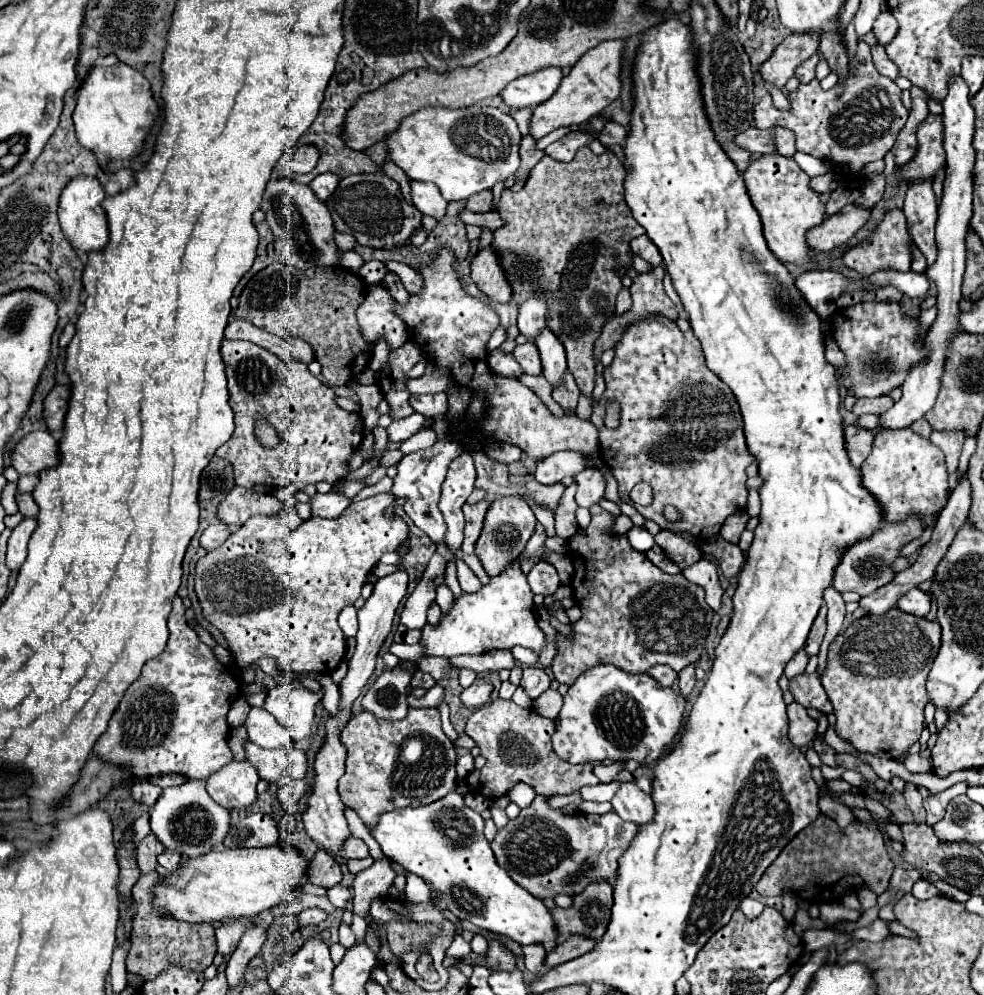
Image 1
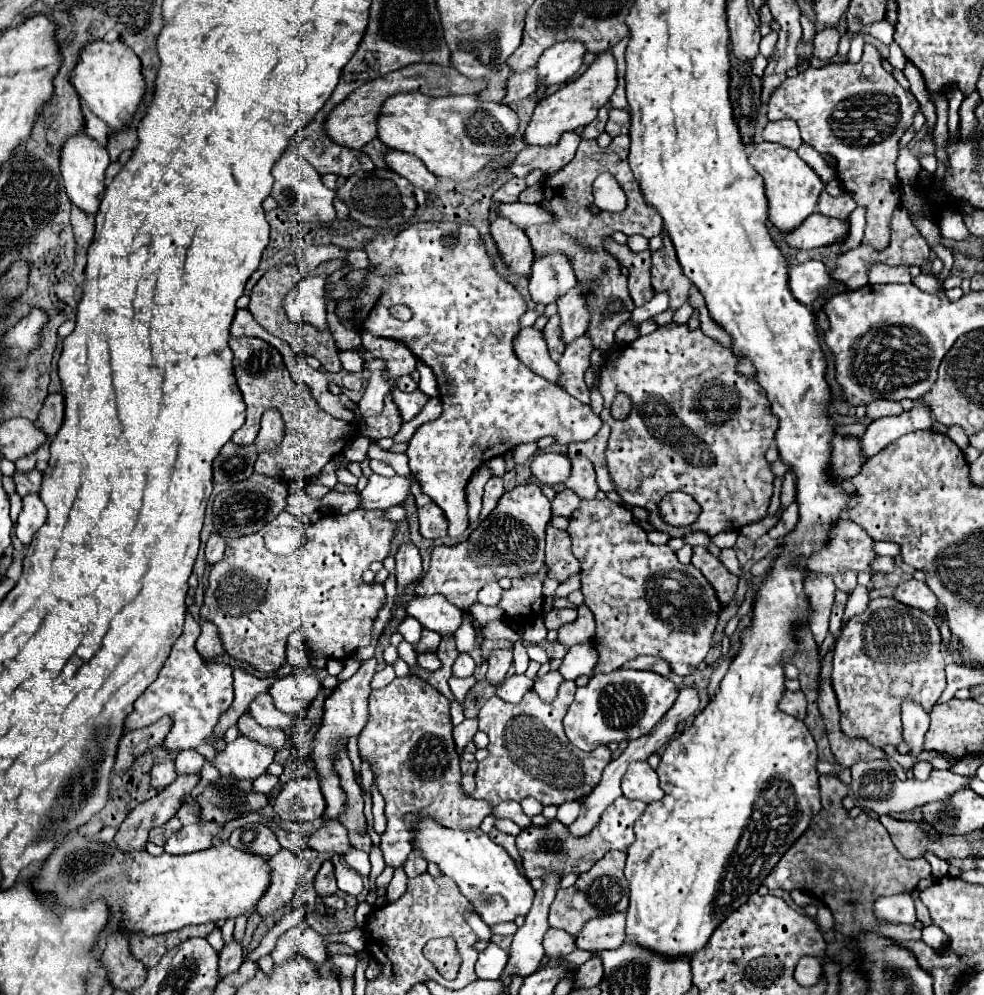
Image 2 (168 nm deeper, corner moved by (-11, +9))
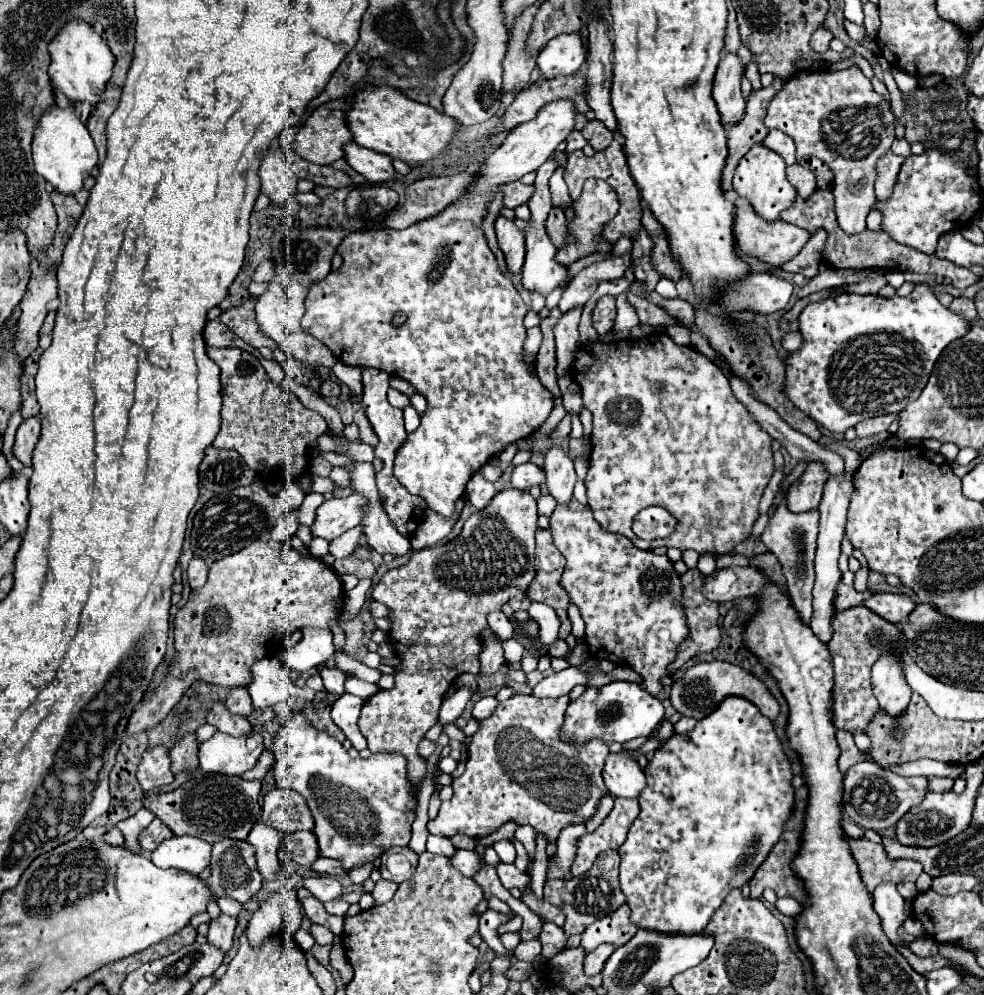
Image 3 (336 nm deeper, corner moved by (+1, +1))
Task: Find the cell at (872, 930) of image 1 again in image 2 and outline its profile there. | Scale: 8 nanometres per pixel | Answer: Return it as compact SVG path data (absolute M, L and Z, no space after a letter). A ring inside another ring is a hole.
M908 893L878 897L874 901L874 915L878 921L884 921L884 923L914 924L917 921L914 901Z

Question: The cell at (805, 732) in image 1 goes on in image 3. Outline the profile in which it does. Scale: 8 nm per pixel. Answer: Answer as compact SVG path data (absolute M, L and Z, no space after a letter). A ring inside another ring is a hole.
M702 661L702 663L696 663L696 665L688 667L688 671L684 669L678 675L672 689L670 689L670 703L674 705L674 709L682 717L692 717L696 721L708 717L708 713L712 713L726 697L744 697L744 699L748 699L768 719L776 719L776 715L780 711L778 701L770 695L770 691L764 687L764 683L760 683L754 675L746 673L742 667L726 663L726 661L710 661L710 663Z

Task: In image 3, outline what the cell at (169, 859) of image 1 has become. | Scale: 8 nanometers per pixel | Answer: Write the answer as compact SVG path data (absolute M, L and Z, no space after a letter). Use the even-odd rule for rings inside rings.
M182 835L164 841L156 851L152 851L150 859L160 869L178 869L190 875L200 875L210 863L210 851L210 843L192 835Z

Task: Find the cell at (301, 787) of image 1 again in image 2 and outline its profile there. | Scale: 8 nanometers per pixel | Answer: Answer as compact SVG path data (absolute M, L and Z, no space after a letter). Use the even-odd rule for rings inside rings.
M316 777L292 779L276 797L274 811L284 821L316 821L324 813L324 797Z

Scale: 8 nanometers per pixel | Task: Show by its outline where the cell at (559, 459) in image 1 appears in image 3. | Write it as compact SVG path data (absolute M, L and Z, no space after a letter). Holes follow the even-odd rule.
M534 463L516 465L512 471L512 487L516 489L530 489L532 485L544 483L544 471Z

